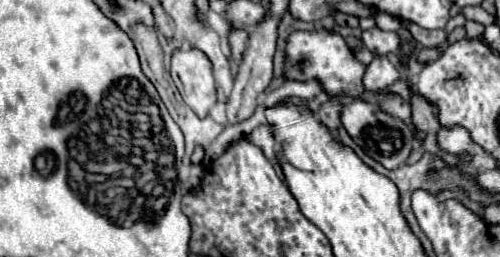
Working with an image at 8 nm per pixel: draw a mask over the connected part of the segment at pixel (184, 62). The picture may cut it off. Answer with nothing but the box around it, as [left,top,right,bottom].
[171,49,217,117]

